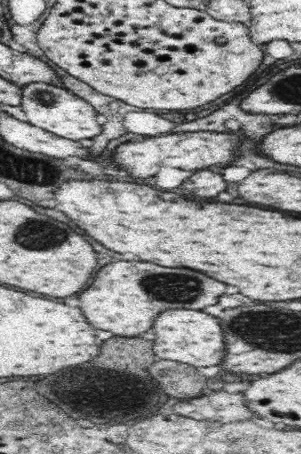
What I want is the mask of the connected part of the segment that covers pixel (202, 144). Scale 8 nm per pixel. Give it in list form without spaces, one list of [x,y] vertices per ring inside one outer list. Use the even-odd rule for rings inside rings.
[[[184,132],[143,137],[144,140],[131,140],[118,145],[113,160],[124,168],[132,170],[136,178],[150,178],[162,166],[194,170],[208,168],[212,164],[228,164],[236,158],[236,148],[240,144],[240,134],[216,134],[216,132]]]

